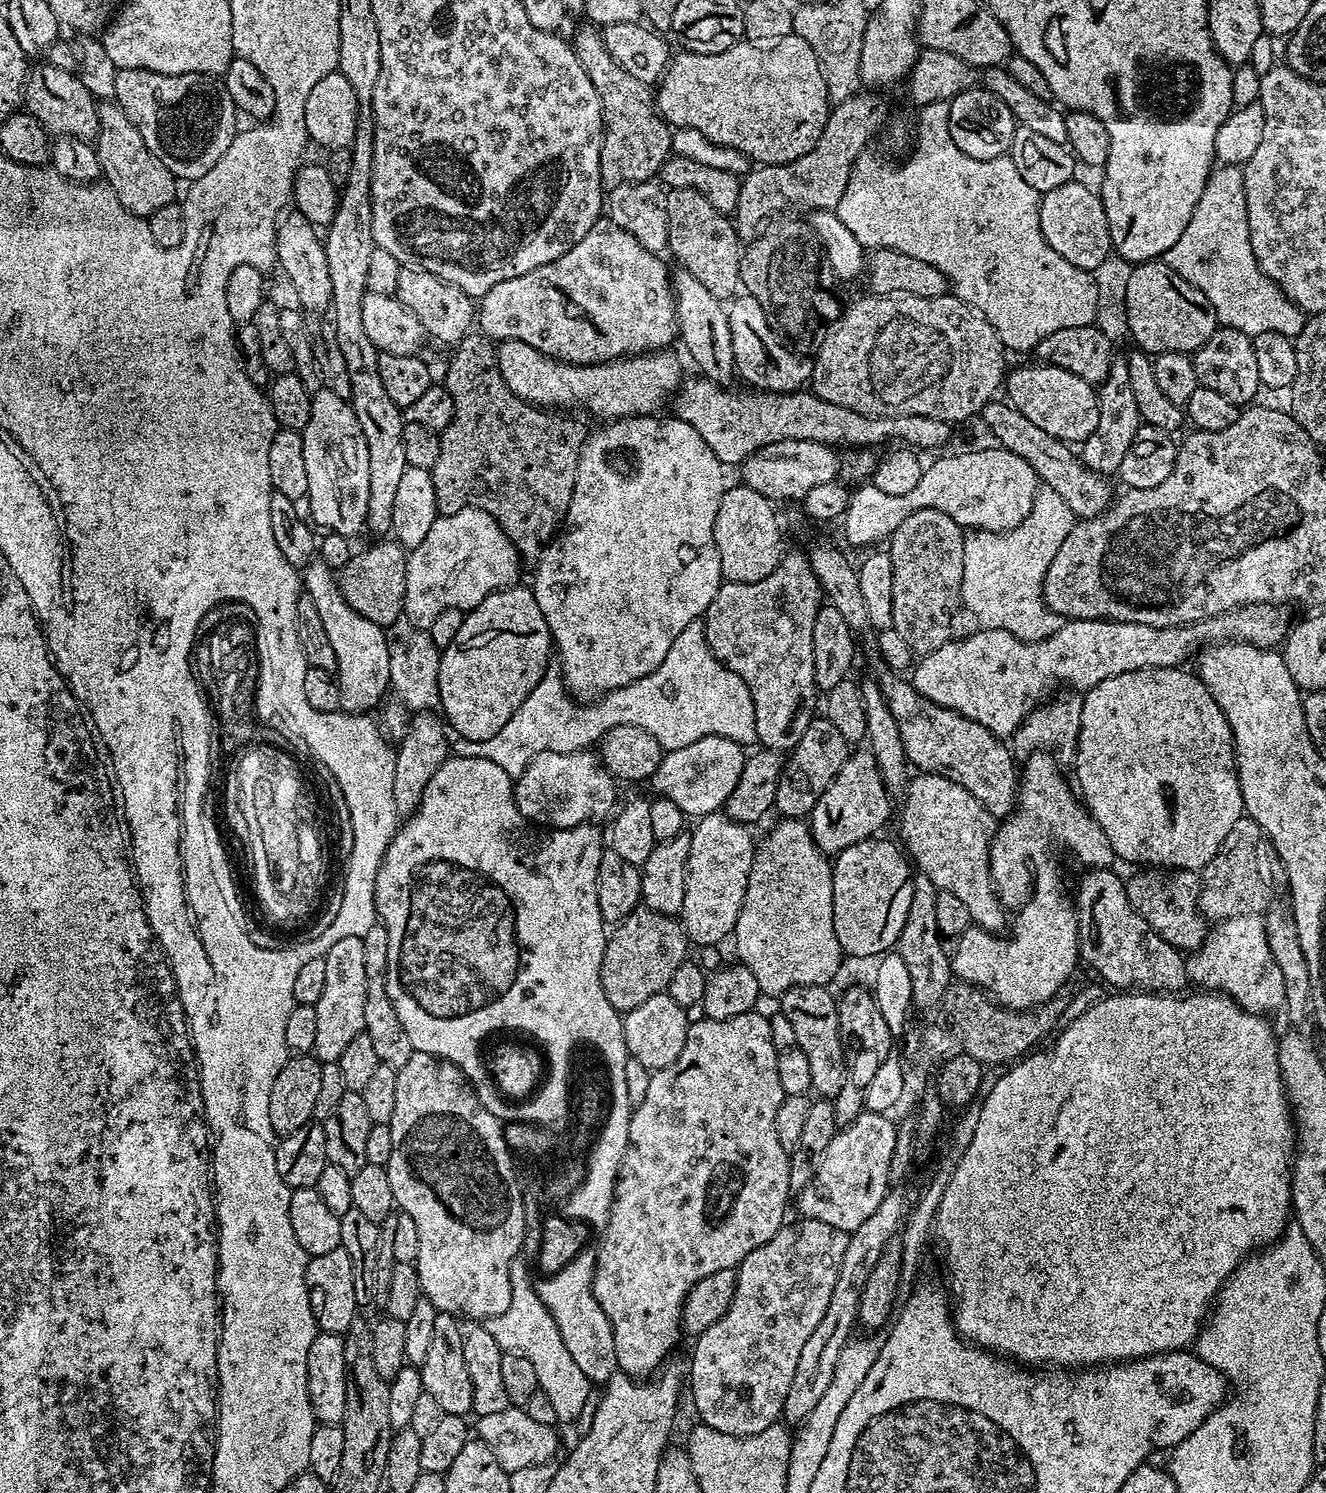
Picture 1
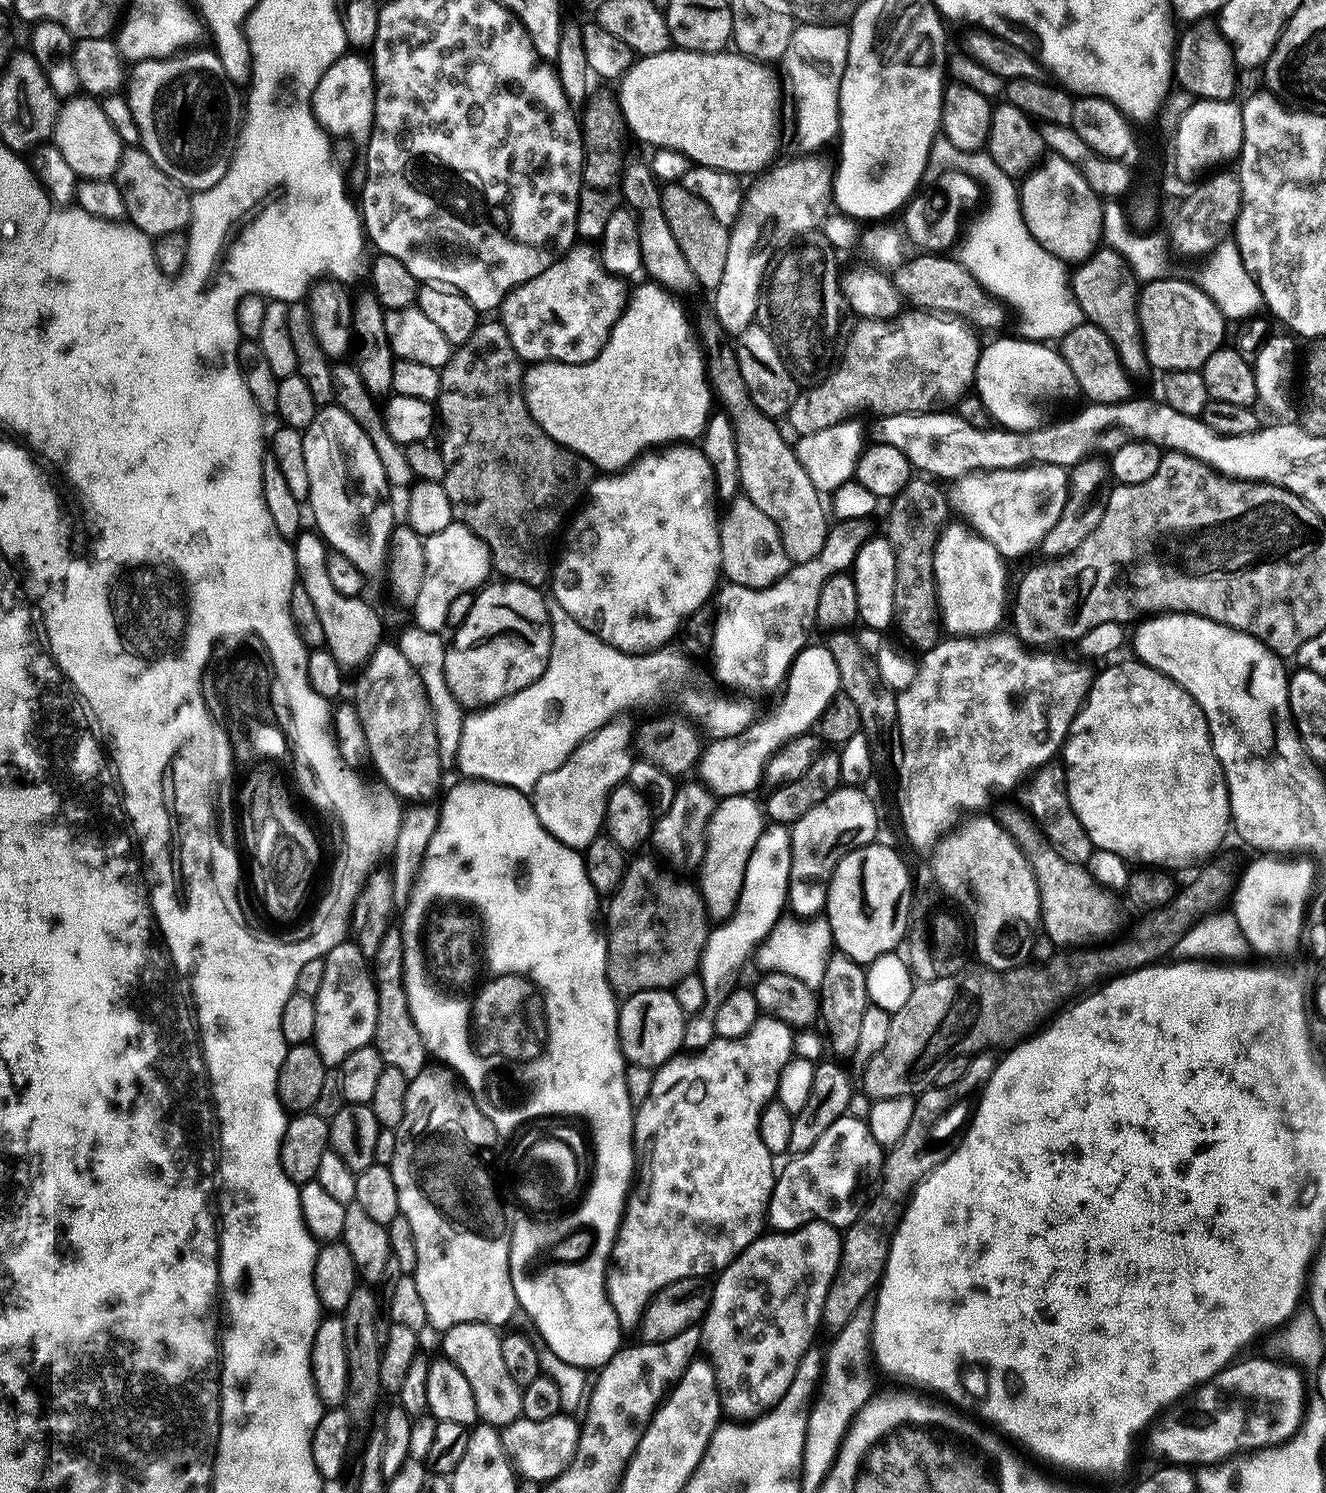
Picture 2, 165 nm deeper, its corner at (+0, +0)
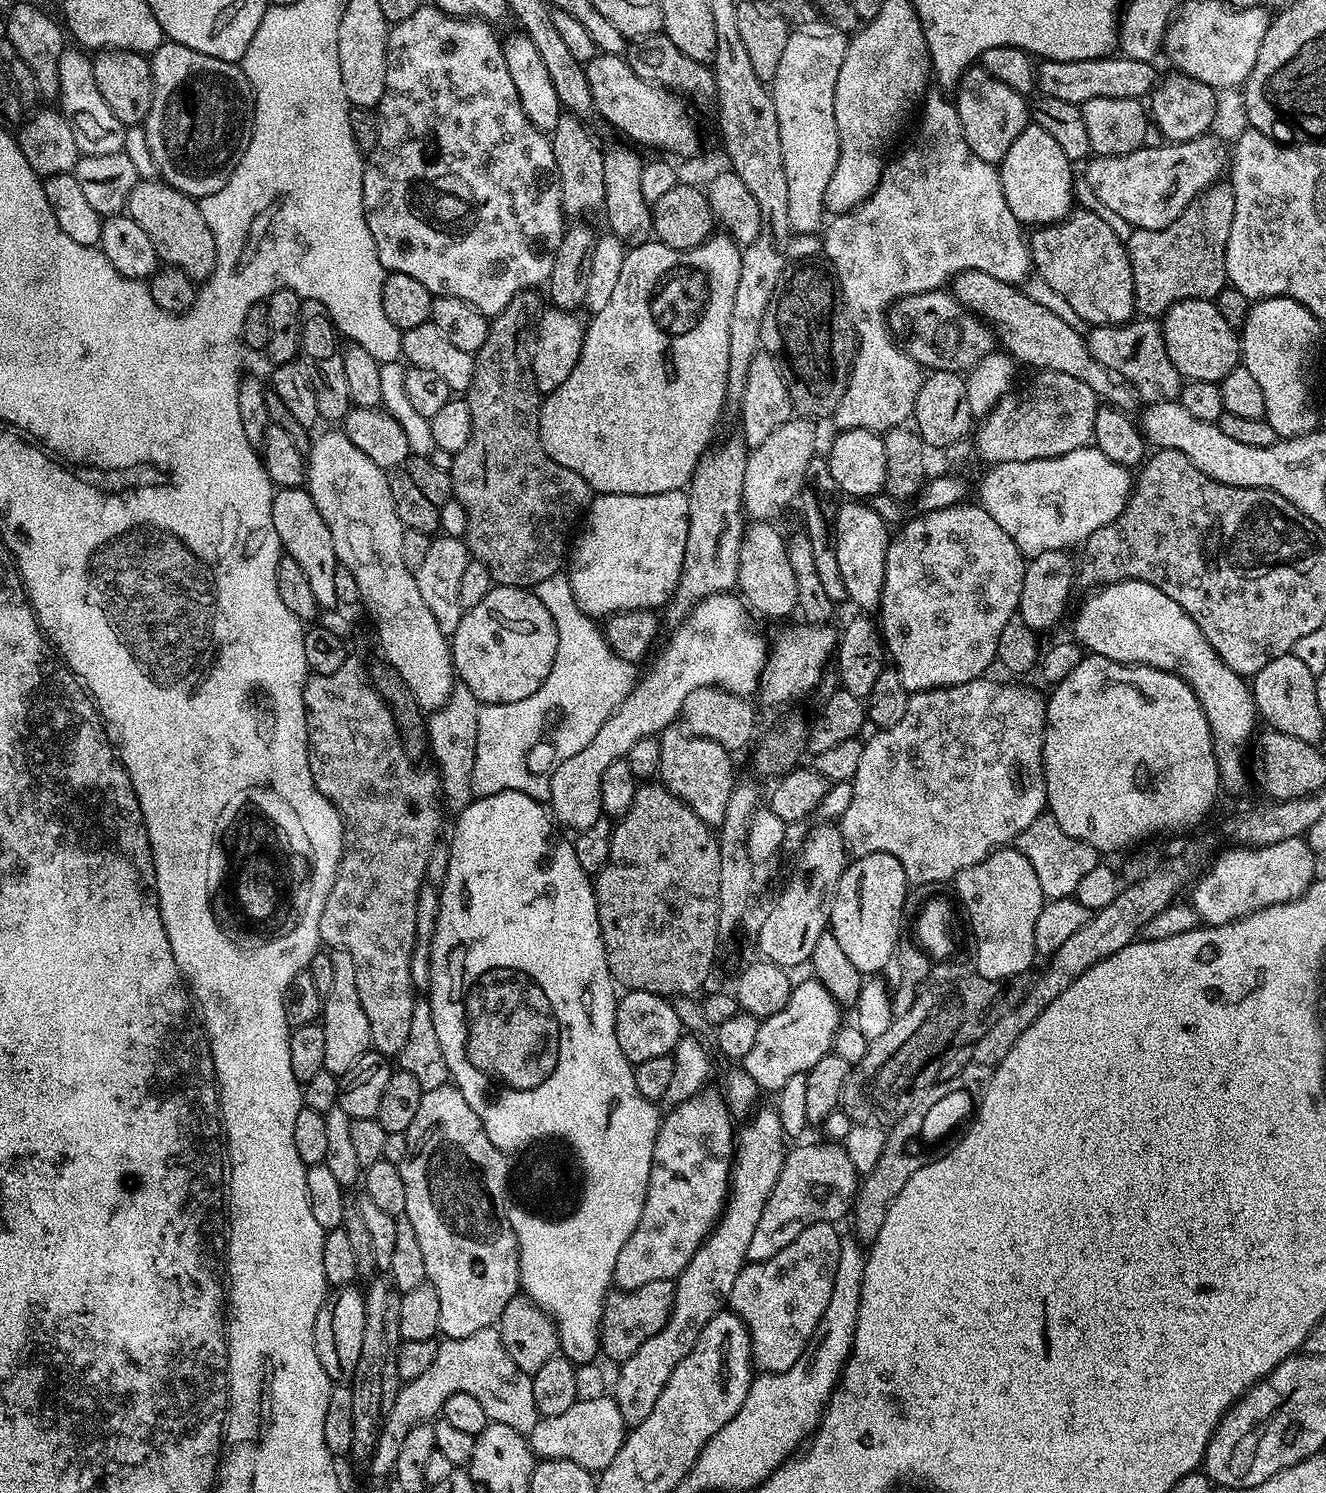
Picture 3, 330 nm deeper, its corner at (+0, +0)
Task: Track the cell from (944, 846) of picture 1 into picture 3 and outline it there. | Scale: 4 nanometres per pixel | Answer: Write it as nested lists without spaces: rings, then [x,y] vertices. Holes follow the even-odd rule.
[[[1015,846],[997,848],[982,862],[962,870],[954,881],[956,892],[968,911],[968,920],[972,923],[972,936],[976,939],[976,968],[975,975],[1001,982],[1020,978],[1024,971],[1031,966],[1032,960],[1037,959],[1034,946],[1034,922],[1038,922],[1038,914],[1044,909],[1046,898],[1042,894],[1042,886],[1038,886],[1038,874],[1034,874],[1034,866]]]

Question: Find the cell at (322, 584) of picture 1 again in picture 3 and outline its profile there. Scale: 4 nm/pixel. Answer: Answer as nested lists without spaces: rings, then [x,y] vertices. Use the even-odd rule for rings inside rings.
[[[307,487],[279,489],[272,497],[272,513],[281,549],[302,566],[321,609],[335,609],[338,601],[334,594],[334,570],[338,561],[334,554],[334,538],[330,538],[330,526],[326,526],[322,514],[318,514],[318,506],[314,506],[314,498]]]

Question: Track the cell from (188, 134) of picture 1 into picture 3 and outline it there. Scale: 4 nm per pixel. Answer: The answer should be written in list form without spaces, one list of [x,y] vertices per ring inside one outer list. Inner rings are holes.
[[[171,42],[158,45],[150,63],[154,98],[142,127],[157,173],[165,184],[193,198],[222,190],[252,137],[256,102],[243,67]]]

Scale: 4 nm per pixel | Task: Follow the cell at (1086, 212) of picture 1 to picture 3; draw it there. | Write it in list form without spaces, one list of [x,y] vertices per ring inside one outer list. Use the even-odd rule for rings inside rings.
[[[1029,123],[1028,128],[1014,138],[1014,146],[1006,150],[998,165],[1002,194],[1006,198],[1006,206],[1010,206],[1010,214],[1014,214],[1014,218],[1024,226],[1057,224],[1064,219],[1074,208],[1072,168],[1066,154],[1062,154],[1062,146],[1058,146],[1046,130]]]

